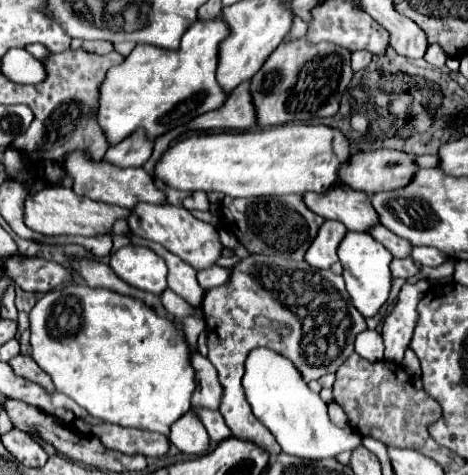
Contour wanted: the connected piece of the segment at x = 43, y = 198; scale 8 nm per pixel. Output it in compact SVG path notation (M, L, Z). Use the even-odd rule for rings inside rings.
M47 187L35 195L29 195L25 199L25 225L41 235L81 235L81 237L97 237L97 235L107 235L111 233L111 227L117 219L127 219L131 211L99 201L91 201L89 197L79 197L73 189L67 187Z

